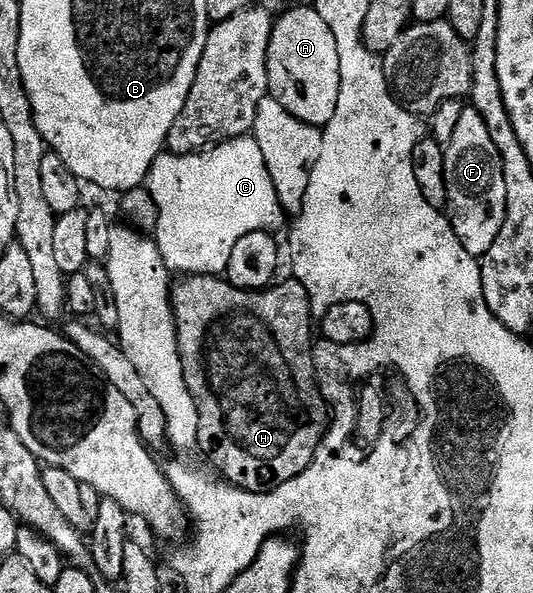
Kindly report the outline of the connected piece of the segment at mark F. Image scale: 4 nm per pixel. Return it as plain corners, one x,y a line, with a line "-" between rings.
472,107
464,109
452,141
444,148
445,212
464,251
481,259
488,251
492,251
492,243
496,243
496,235
500,235
506,218
508,187
504,187
500,151
496,151
496,143
492,143
492,135
488,133
484,119
480,119
480,111

